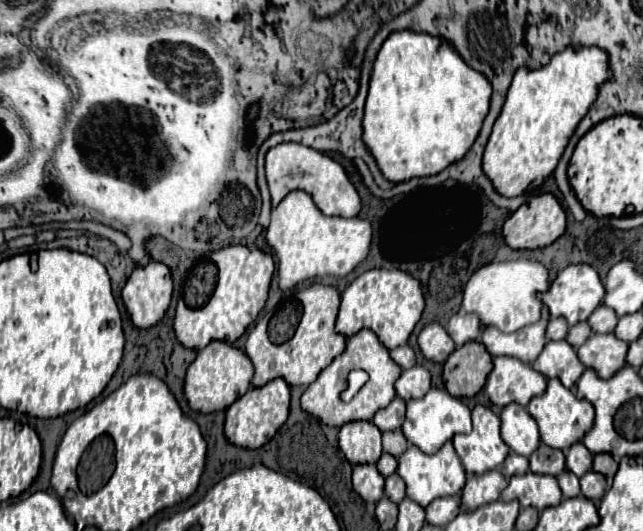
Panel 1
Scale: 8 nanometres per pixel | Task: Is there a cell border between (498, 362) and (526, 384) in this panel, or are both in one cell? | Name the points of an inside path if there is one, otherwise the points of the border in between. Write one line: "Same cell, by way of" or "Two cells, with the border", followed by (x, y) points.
Same cell, by way of (515, 368)

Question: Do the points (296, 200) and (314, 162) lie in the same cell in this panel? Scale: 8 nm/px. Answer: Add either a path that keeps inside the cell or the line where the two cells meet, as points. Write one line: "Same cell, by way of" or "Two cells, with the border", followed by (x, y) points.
Two cells, with the border (273, 208), (277, 207), (291, 191), (301, 190), (312, 197), (315, 205), (323, 215), (344, 218), (359, 215)

